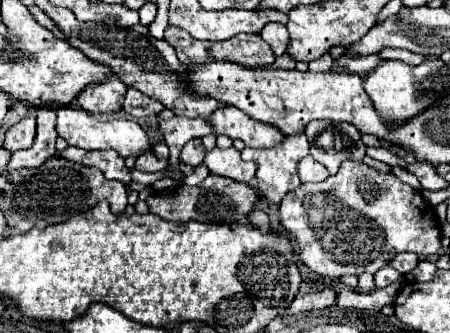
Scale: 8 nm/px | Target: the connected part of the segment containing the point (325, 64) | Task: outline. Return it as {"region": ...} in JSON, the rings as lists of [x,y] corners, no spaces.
{"region":[[[325,53],[321,57],[309,62],[308,69],[312,72],[329,71],[333,65],[333,58],[329,53]]]}

